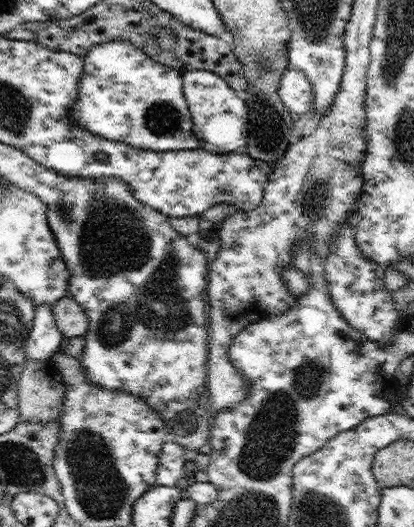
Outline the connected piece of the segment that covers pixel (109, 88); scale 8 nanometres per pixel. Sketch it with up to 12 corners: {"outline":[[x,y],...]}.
{"outline":[[126,40],[83,57],[70,119],[196,150],[183,73]]}

